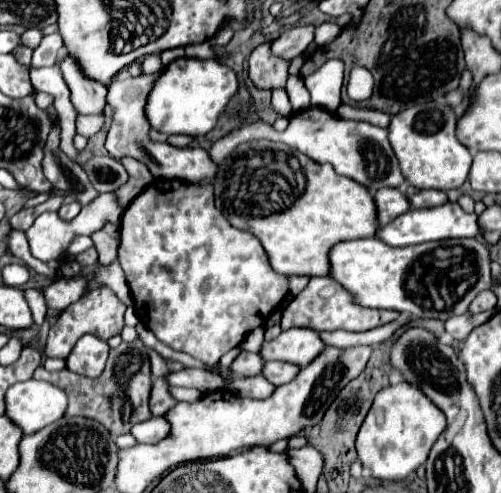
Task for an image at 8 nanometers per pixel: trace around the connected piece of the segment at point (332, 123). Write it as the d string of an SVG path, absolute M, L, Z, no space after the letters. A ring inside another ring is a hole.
M311 106L307 110L291 114L289 126L283 132L277 132L271 124L267 124L263 120L247 122L247 124L235 128L233 132L225 134L223 138L219 138L211 146L209 154L211 154L211 158L215 158L215 162L223 162L223 158L227 154L231 154L231 150L235 150L235 146L239 146L243 142L253 142L253 140L281 142L281 144L287 144L289 148L303 152L317 164L329 162L337 170L337 174L343 174L343 176L367 186L373 194L375 194L375 190L385 188L385 186L405 188L405 178L403 178L403 174L399 170L399 162L391 150L385 128L379 128L379 126L373 126L367 122L343 120L337 114L333 114L325 108L319 108L319 106Z

